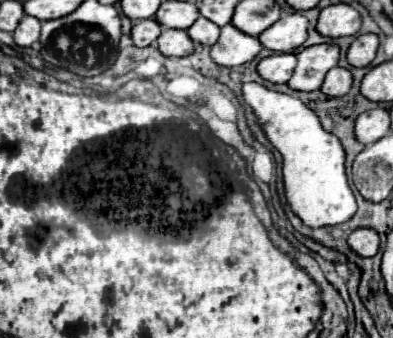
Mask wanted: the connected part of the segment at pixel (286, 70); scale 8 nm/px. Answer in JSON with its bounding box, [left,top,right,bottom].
[258,53,296,83]

